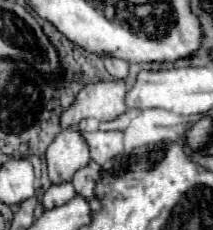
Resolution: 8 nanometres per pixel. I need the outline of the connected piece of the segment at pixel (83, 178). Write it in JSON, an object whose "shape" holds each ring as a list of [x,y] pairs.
{"shape":[[[91,163],[91,165],[83,167],[83,169],[79,169],[75,173],[75,179],[73,179],[73,187],[77,189],[77,193],[83,195],[85,199],[91,199],[93,205],[97,205],[95,195],[93,195],[93,185],[97,183],[99,175],[101,175],[101,167],[97,163]]]}

